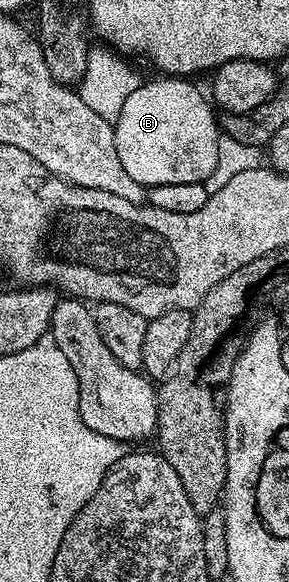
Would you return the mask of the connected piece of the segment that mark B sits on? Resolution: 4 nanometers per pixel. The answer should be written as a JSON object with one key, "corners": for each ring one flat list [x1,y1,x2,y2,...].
{"corners":[[168,75,158,78,158,81,142,80,141,85,131,91,127,103,123,103,123,111,116,114,115,132,119,159,127,175,131,175,135,183,146,187,163,183,204,183,215,171,218,162,219,141,223,136,218,114,210,98,206,94,204,97,192,85,192,80]]}

